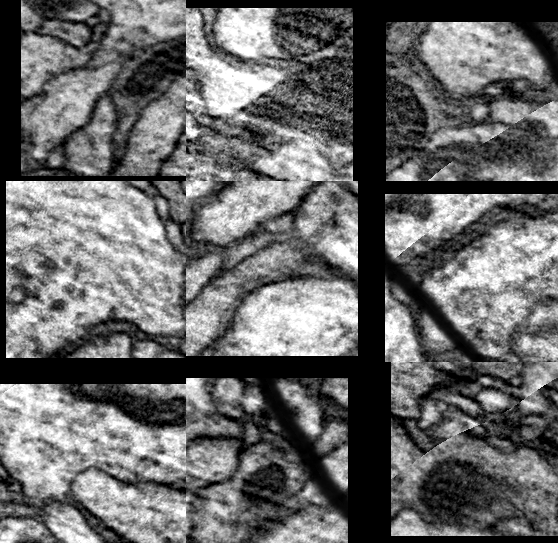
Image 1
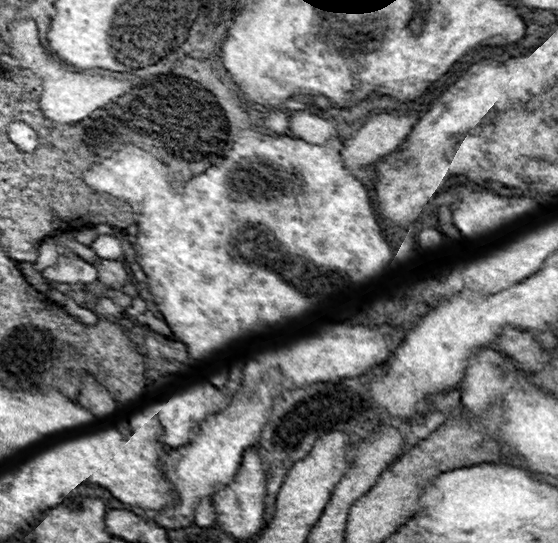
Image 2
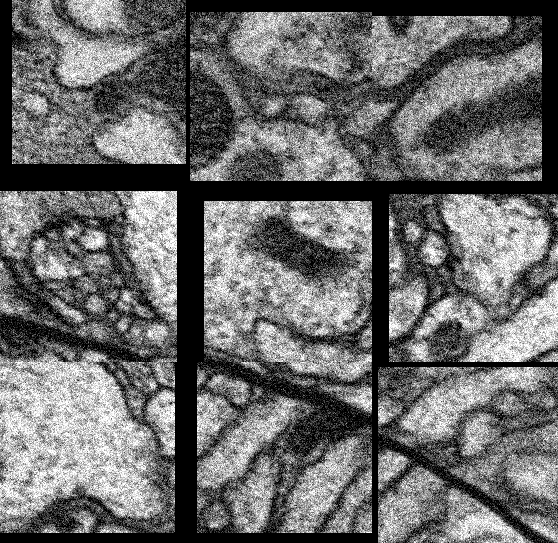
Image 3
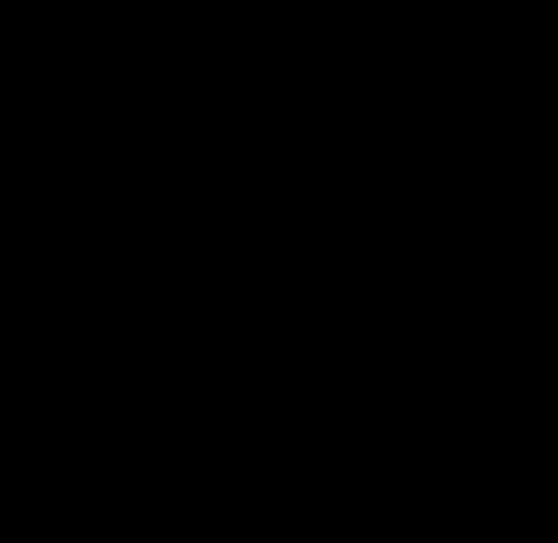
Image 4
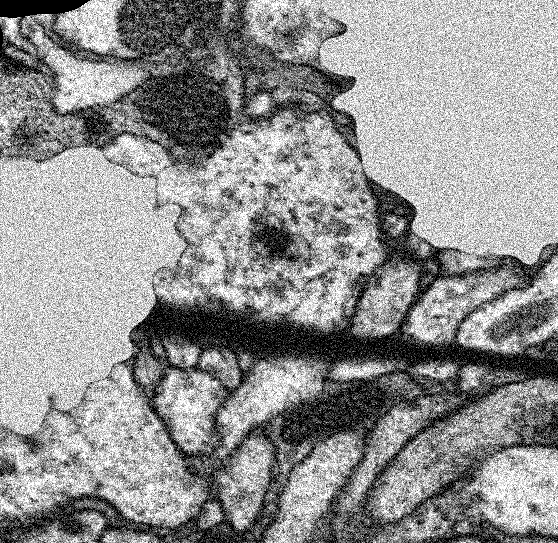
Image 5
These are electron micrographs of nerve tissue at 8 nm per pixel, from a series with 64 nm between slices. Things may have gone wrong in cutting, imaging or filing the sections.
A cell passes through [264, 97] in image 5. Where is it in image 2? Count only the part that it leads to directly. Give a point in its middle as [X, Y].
[278, 123]

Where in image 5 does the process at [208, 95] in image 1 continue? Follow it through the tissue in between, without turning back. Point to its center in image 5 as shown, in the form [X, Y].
[80, 83]

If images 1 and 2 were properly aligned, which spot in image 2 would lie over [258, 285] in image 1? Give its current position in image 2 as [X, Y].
[436, 472]

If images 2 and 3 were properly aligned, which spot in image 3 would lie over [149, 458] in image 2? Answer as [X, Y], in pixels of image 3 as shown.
[141, 469]

